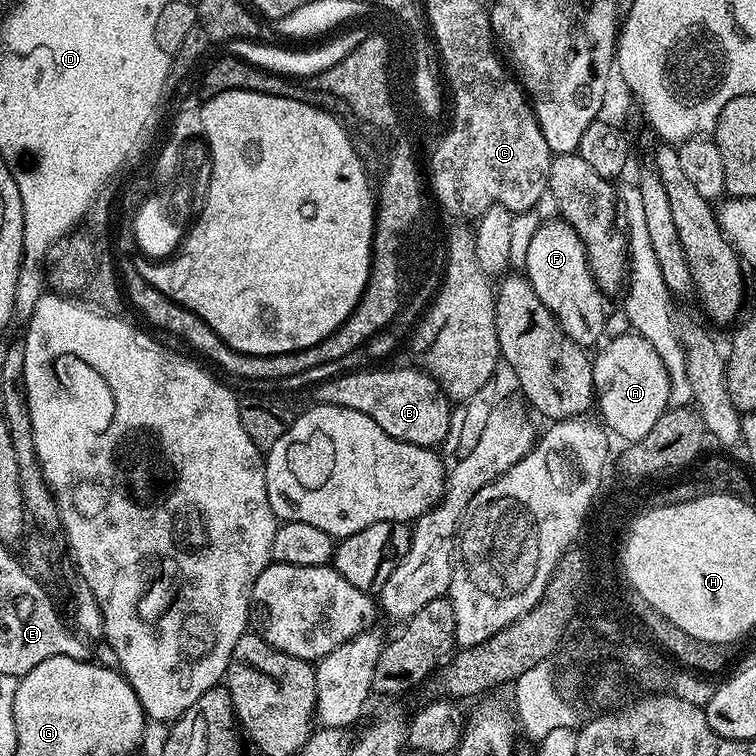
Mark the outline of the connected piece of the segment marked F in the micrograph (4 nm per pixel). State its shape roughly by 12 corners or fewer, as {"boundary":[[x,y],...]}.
{"boundary":[[567,221],[541,223],[522,272],[578,347],[604,336],[606,296]]}

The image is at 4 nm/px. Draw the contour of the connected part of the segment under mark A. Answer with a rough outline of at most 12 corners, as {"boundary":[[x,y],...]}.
{"boundary":[[635,334],[592,360],[603,423],[645,438],[670,407],[662,358]]}

